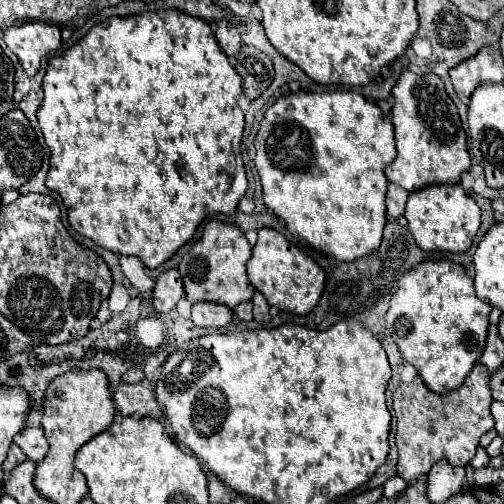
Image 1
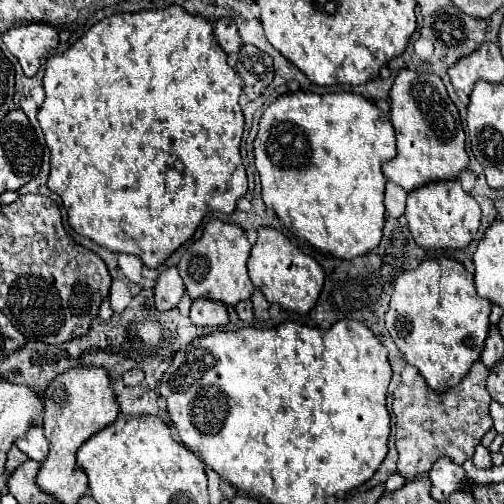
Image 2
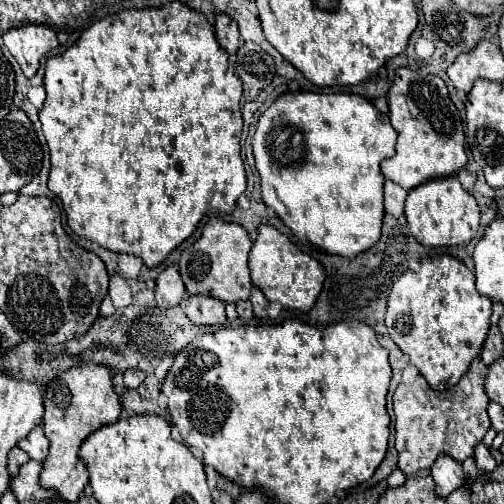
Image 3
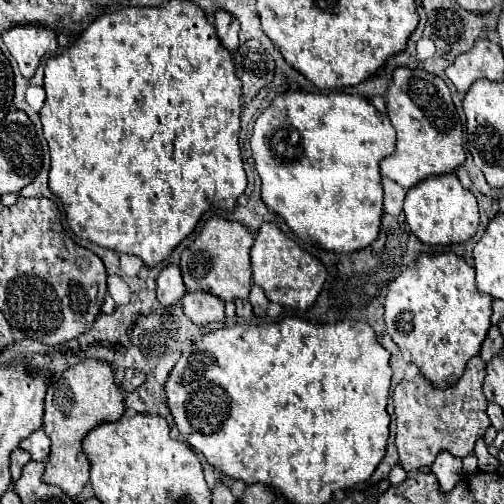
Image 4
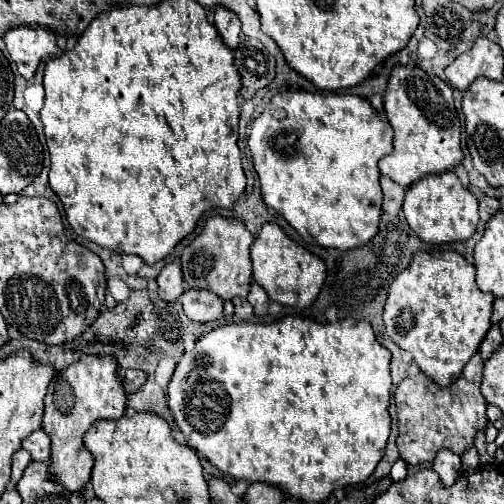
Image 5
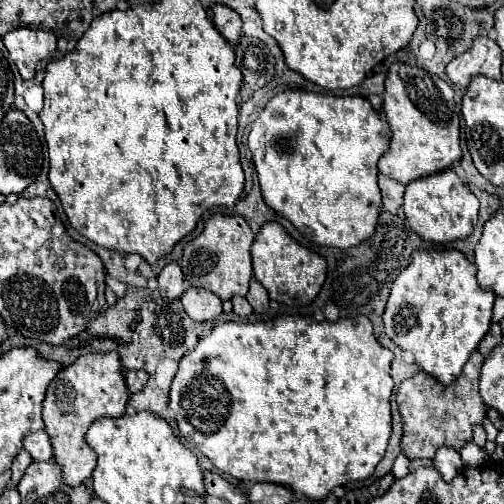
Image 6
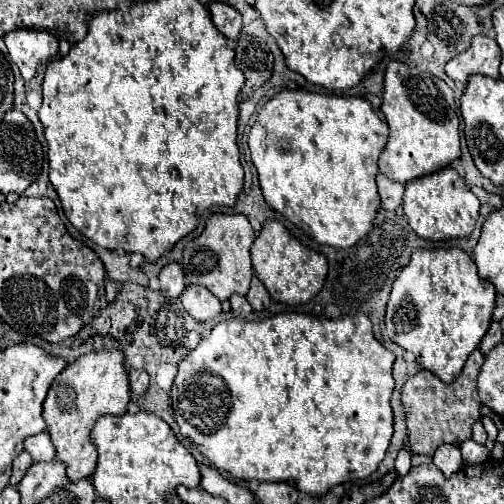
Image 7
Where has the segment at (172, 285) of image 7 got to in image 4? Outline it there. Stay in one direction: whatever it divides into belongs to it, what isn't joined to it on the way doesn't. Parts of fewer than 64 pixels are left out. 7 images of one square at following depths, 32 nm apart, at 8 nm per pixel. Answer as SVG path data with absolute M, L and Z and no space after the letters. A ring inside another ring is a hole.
M168 264L160 276L156 278L156 294L158 294L158 300L164 304L164 306L172 306L176 304L184 294L186 294L186 286L182 282L182 276L180 276L180 266L178 264Z

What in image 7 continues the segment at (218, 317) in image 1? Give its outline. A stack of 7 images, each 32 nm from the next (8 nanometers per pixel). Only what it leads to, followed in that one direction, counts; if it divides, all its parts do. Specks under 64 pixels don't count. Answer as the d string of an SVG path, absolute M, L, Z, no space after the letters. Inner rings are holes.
M188 286L182 296L180 296L186 312L204 322L204 320L212 320L222 312L222 304L220 300L216 300L216 296L212 296L212 292L208 292L206 288L200 286Z

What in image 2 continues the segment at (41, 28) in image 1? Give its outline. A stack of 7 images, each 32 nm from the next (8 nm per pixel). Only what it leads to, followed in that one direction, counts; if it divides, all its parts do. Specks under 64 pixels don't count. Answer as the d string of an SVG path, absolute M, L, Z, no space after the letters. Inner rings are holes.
M24 24L4 32L6 48L18 58L24 74L32 78L46 52L58 46L58 30L48 24Z

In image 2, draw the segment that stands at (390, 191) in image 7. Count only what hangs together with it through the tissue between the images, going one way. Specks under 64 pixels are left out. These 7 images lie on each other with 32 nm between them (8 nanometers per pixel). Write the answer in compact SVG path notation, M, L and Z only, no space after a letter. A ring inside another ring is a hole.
M388 180L388 182L386 182L386 198L384 198L386 214L400 218L400 216L404 214L406 196L408 196L408 192L406 192L404 188L400 188L398 184L394 184L394 182Z

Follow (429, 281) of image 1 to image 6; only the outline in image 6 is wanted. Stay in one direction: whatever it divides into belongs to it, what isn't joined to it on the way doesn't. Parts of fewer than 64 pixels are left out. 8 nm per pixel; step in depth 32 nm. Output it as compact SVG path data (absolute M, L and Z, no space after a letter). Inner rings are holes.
M418 250L392 284L384 312L386 334L402 350L410 350L424 372L434 374L442 384L452 384L490 328L494 298L496 294L478 284L476 266L460 250Z

